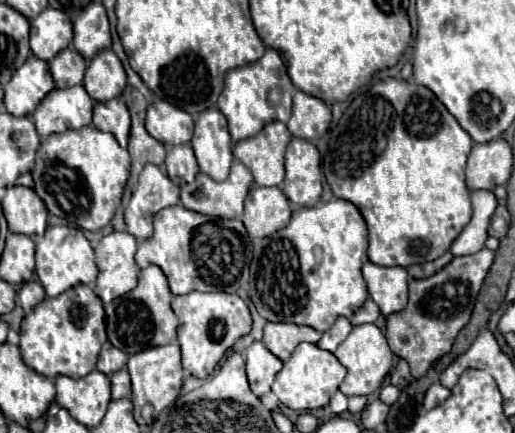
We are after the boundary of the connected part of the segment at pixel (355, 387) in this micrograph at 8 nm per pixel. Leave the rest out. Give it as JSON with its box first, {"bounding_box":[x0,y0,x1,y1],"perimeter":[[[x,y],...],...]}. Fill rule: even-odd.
{"bounding_box":[335,323,393,397],"perimeter":[[[373,323],[353,327],[349,337],[335,351],[335,357],[339,359],[341,365],[347,367],[347,377],[343,379],[343,383],[339,387],[347,397],[351,397],[351,395],[371,395],[373,391],[377,391],[381,387],[385,375],[389,373],[391,365],[393,365],[393,353],[389,349],[385,333]]]}

